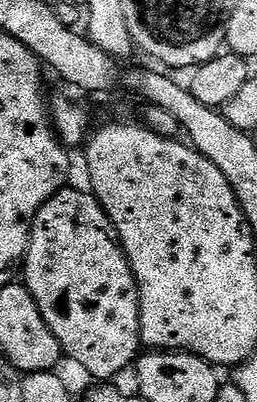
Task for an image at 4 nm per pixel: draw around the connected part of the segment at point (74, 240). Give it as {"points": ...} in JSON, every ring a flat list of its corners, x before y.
{"points":[[73,185,66,186,57,191,39,209,39,213,33,218,33,232,29,235,29,247,25,251,23,260,23,286,35,297,35,305,39,305,39,313,43,313,43,321,47,321,47,329,55,333,55,341,59,341,62,352,69,355,86,371,89,375,94,375,94,380,109,381,112,375,117,375,120,371,125,371,134,366,139,352,142,350,141,341,141,299,137,296,137,279,133,276,133,271,129,268,129,262,125,256,125,250,121,248,121,240,117,237,117,230,113,228,113,223,107,217,107,213,102,209,101,203,88,190,76,191]]}

